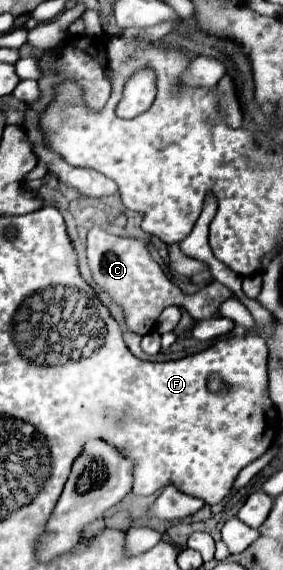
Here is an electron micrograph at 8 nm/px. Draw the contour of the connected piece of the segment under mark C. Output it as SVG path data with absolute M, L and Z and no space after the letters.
M101 229L91 231L87 239L87 261L93 281L123 309L127 329L141 337L155 329L157 317L169 305L186 309L194 320L200 321L216 317L219 305L233 296L230 289L216 280L193 295L185 295L175 283L167 279L159 263L153 261L143 239L119 237Z

